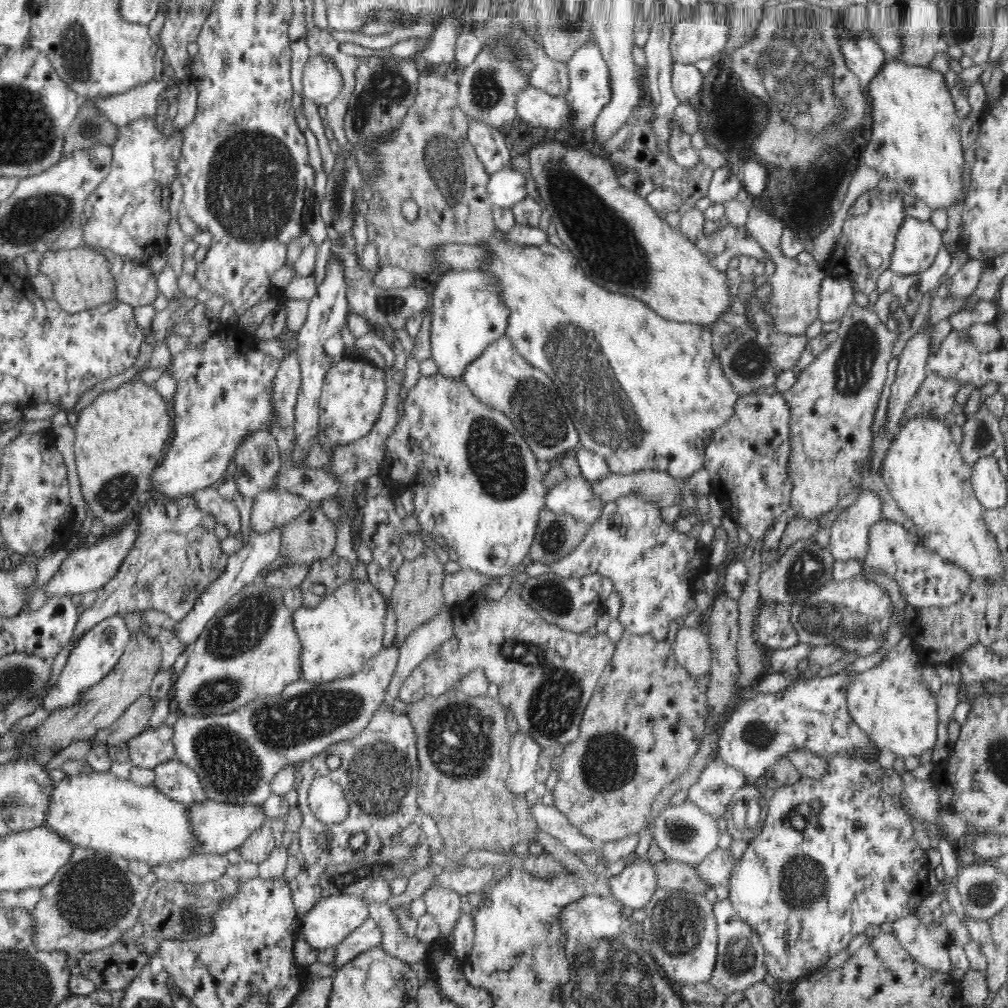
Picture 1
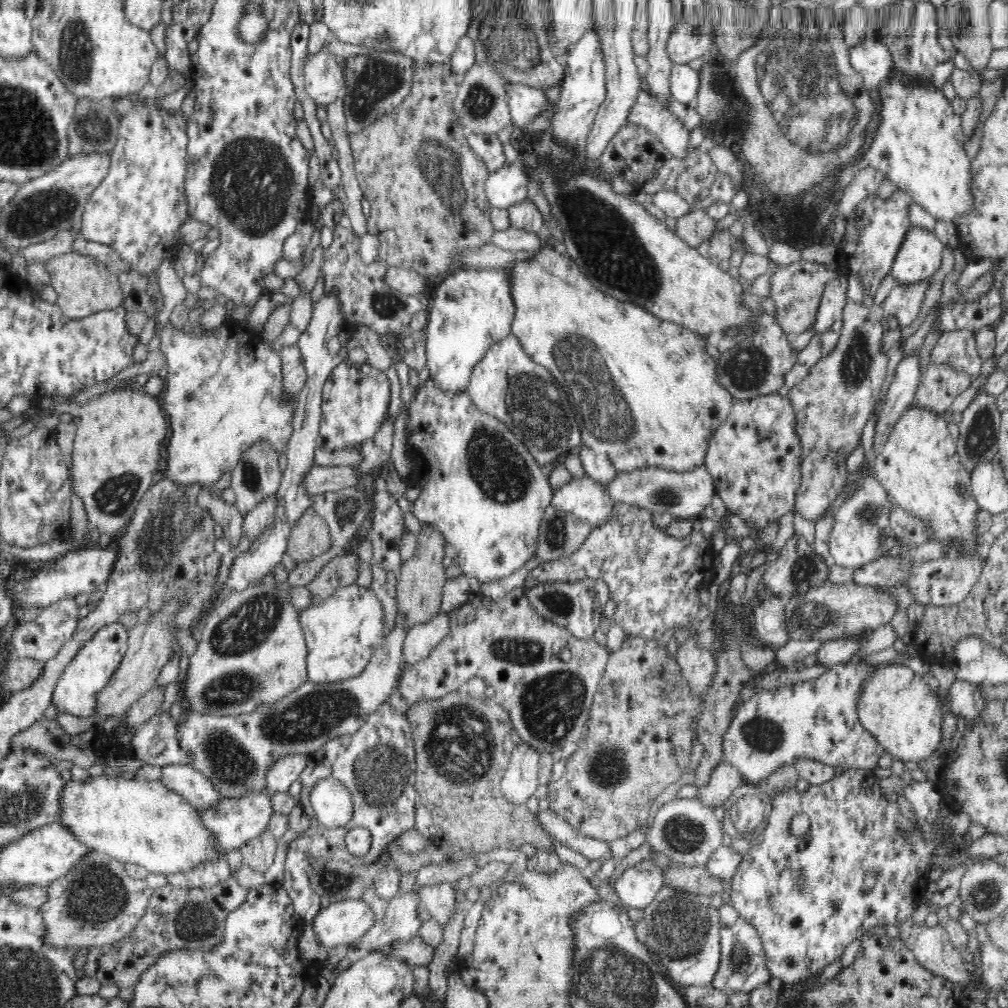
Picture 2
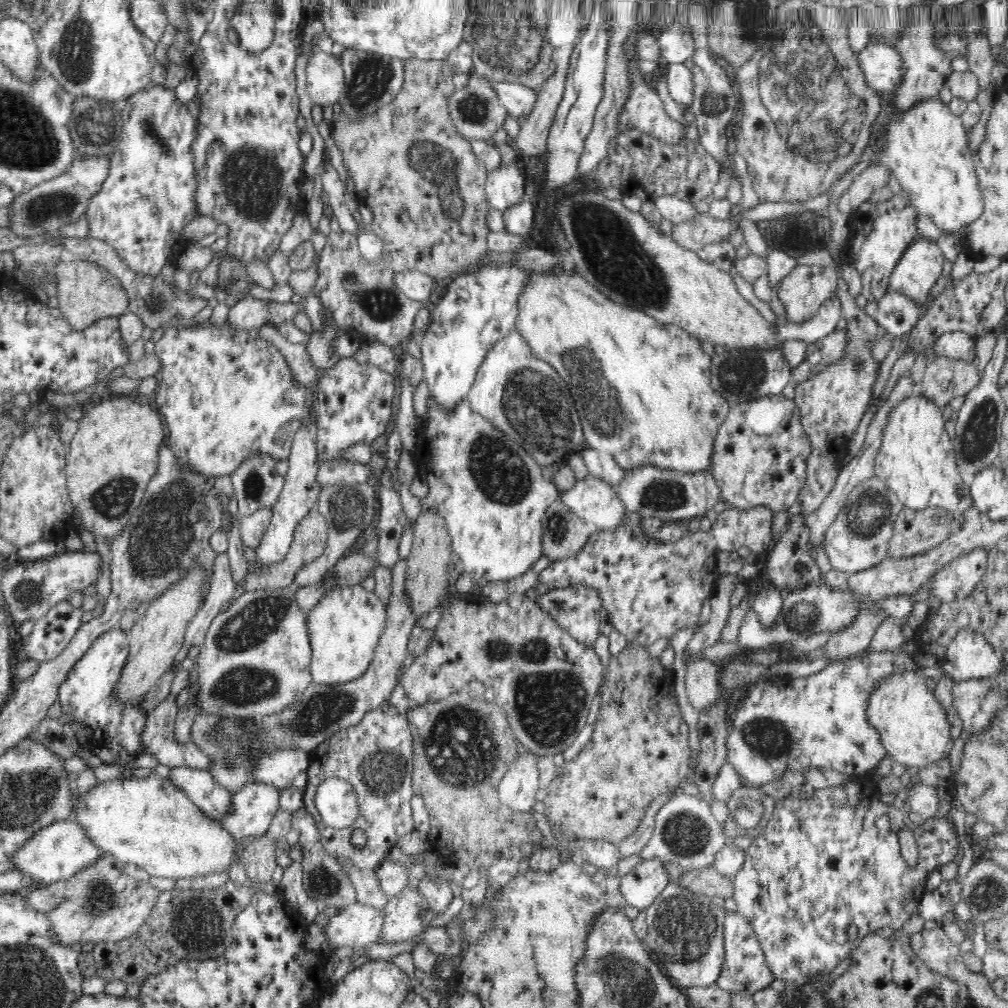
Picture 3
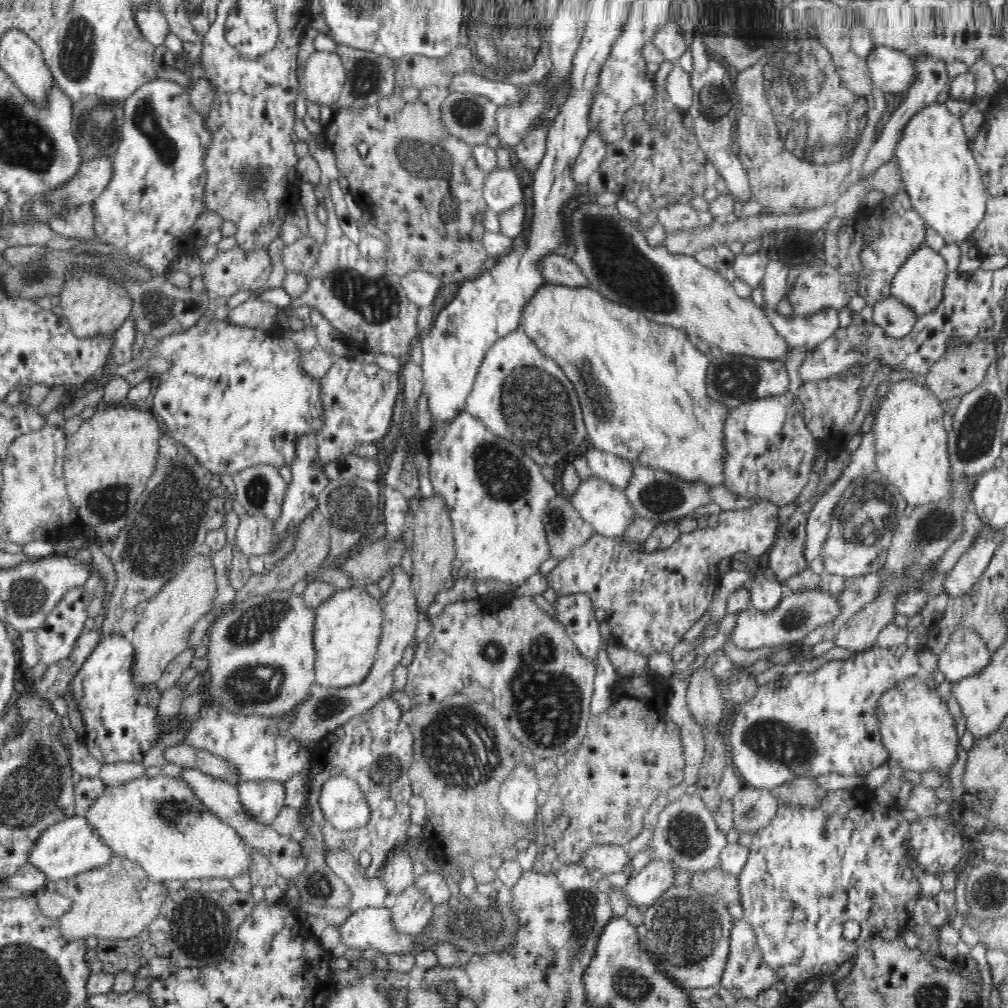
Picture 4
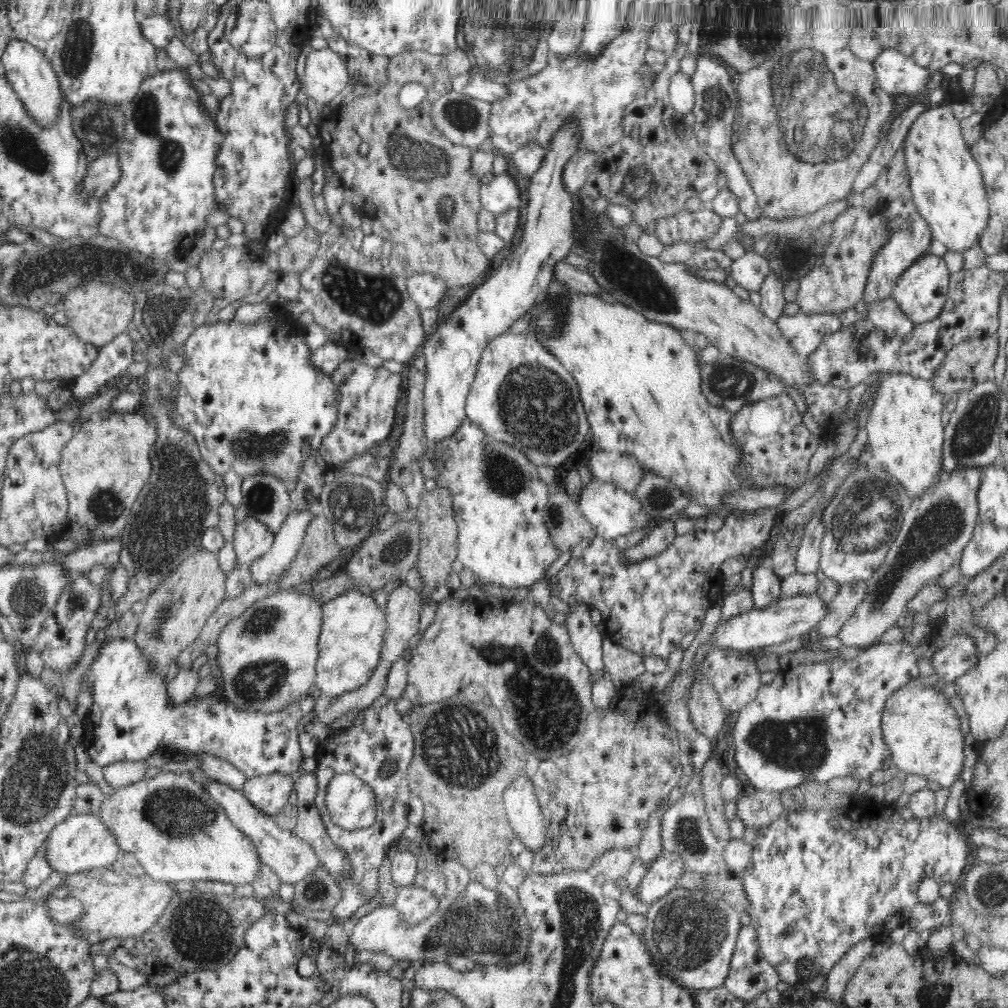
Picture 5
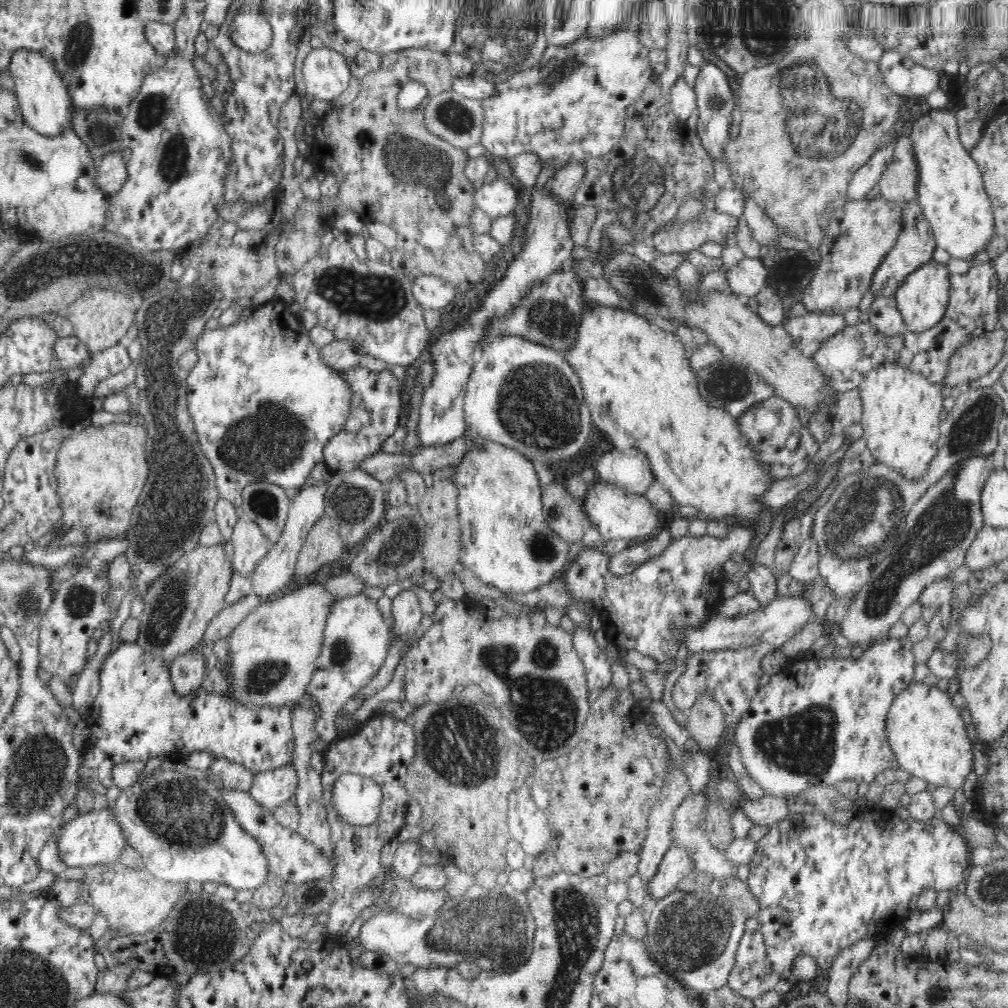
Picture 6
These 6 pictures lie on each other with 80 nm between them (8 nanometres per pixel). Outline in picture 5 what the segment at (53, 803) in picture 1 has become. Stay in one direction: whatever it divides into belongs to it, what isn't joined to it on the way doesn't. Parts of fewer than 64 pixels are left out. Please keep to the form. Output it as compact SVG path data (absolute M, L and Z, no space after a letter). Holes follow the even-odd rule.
M160 772L156 774L154 778L142 778L142 780L134 784L124 786L117 790L115 789L112 795L105 796L104 802L100 804L100 810L98 810L96 815L98 815L98 817L104 821L104 825L110 829L110 833L116 838L118 847L121 849L122 853L127 852L134 854L134 856L140 860L140 864L144 866L146 874L150 874L150 878L154 878L154 880L168 880L168 882L218 880L218 882L232 884L235 887L236 885L252 884L259 875L262 862L260 861L257 849L252 843L252 840L232 824L232 821L228 819L228 815L226 815L224 809L210 797L208 789L206 789L202 783L194 781L189 774L184 777L178 776L176 773L172 772Z

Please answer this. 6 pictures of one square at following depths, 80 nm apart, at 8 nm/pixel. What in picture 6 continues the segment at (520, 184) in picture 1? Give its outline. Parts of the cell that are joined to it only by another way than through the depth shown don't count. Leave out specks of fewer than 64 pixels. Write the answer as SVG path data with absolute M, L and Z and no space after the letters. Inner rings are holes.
M503 179L485 183L474 192L475 206L483 210L492 220L513 214L518 204L519 192Z

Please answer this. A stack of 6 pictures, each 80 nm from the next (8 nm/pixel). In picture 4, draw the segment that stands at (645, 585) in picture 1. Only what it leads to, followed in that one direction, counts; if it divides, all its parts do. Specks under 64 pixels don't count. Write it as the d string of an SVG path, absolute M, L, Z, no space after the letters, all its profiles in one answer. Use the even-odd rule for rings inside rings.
M760 501L748 509L722 511L718 514L717 527L681 533L670 548L656 552L643 552L641 543L625 543L623 536L604 537L594 534L585 545L559 560L557 567L547 574L547 584L557 596L588 595L596 609L604 610L606 620L610 623L610 638L627 650L644 655L670 653L675 644L683 640L684 634L700 620L702 614L709 610L721 579L718 569L720 560L732 557L736 552L745 552L752 559L770 550L779 525L778 509L772 502Z

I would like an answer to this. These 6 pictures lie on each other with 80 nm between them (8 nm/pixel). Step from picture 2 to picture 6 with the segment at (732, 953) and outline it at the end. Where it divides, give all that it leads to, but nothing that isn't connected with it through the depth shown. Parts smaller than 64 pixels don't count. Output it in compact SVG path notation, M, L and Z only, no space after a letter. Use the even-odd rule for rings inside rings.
M760 930L746 932L738 945L734 968L730 971L727 986L739 996L754 1000L764 992L774 990L781 979L781 974L772 968L772 963L768 960L763 934Z

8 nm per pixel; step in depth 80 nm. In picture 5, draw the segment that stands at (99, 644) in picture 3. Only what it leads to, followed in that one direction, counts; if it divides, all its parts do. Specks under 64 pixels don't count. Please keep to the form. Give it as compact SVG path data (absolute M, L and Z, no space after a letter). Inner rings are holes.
M121 635L104 642L98 657L89 666L82 681L92 689L92 706L81 721L84 729L83 741L92 762L98 766L104 767L122 760L146 761L166 746L169 746L169 751L187 750L223 758L236 768L242 769L248 779L274 773L294 775L302 763L296 726L304 715L312 711L315 703L312 696L303 696L285 709L269 713L238 710L218 693L196 697L195 700L190 698L182 704L174 705L168 699L168 683L164 681L164 675L152 671L150 661L134 640Z

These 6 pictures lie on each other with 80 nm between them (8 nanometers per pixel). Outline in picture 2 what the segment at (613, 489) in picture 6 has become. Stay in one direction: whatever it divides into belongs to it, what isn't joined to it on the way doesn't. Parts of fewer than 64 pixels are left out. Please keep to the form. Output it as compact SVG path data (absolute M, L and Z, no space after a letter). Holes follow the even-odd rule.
M564 465L552 469L548 480L553 490L551 505L557 510L562 510L578 519L585 533L591 533L597 526L606 523L611 518L616 503L606 493L606 489L604 489L606 485L588 477L588 475L574 479Z

